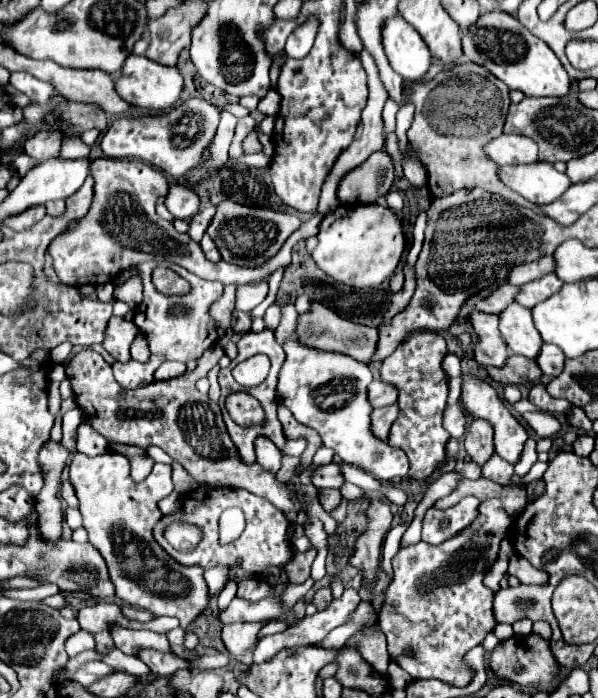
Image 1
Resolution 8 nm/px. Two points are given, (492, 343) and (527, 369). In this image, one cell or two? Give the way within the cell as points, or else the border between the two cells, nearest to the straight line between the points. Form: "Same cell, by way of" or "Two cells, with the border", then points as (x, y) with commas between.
Two cells, with the border (486, 368), (501, 368), (501, 365), (505, 364), (505, 361), (508, 359), (510, 353)

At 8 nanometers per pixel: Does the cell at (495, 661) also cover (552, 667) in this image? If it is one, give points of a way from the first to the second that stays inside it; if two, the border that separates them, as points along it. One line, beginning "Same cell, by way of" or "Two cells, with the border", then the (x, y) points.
Same cell, by way of (522, 678)

